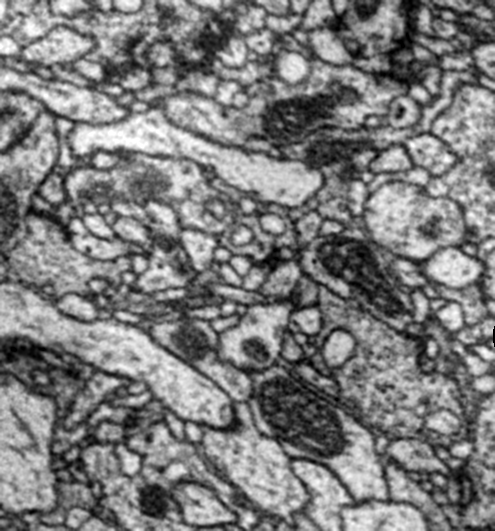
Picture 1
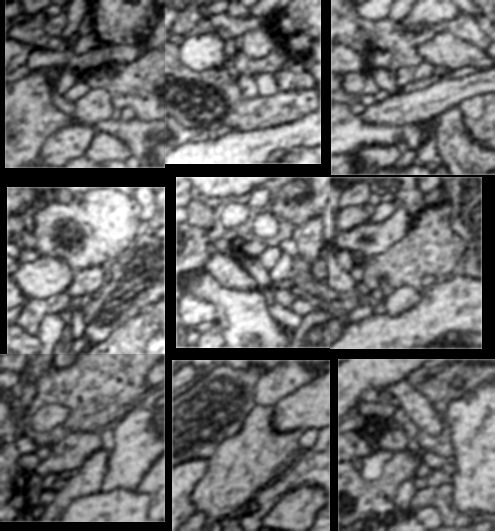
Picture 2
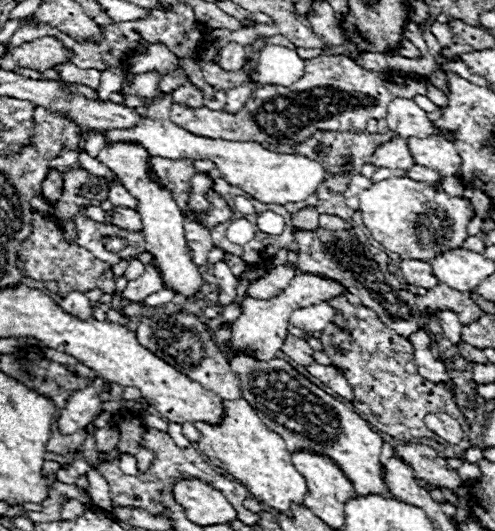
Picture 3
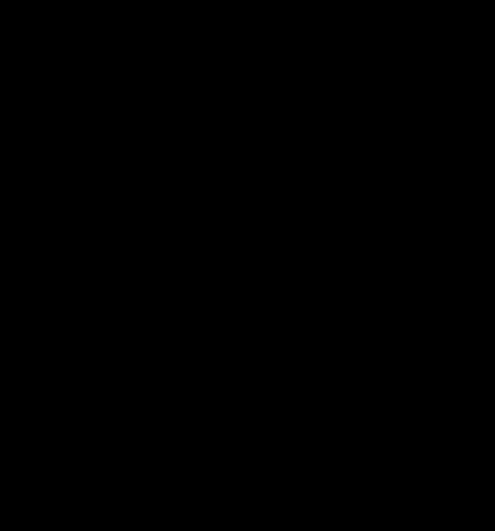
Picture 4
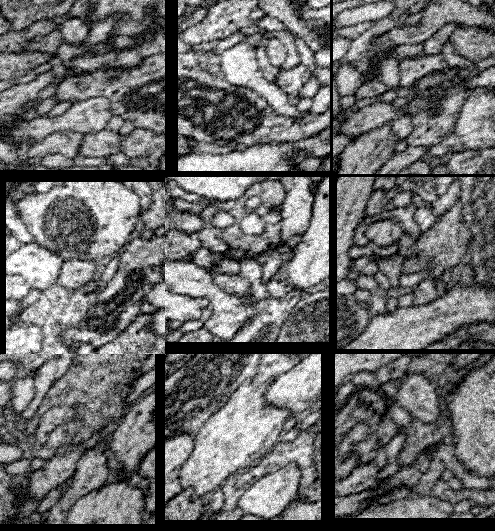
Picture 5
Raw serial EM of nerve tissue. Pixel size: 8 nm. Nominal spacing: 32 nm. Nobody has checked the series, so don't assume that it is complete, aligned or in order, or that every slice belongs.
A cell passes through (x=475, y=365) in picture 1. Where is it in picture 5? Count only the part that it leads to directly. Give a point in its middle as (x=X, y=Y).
(x=7, y=371)

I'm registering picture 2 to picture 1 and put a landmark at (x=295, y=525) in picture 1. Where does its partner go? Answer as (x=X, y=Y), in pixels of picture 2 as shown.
(x=201, y=527)

